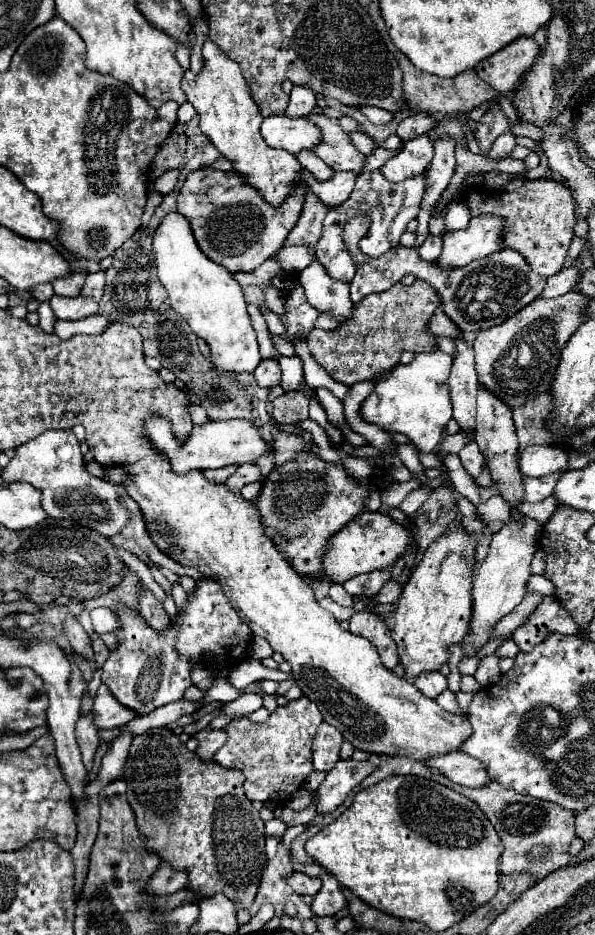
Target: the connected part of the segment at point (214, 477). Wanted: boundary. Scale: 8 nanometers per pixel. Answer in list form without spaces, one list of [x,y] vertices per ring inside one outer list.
[[[226,466],[226,468],[220,468],[220,470],[206,470],[204,476],[212,482],[226,482],[234,472],[236,472],[236,466]]]

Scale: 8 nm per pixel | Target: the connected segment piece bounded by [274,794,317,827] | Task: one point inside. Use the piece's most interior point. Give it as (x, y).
(289, 817)

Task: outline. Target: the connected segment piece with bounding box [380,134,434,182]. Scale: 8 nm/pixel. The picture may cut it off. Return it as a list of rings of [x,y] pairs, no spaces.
[[[422,134],[410,142],[404,142],[404,150],[390,158],[380,172],[386,176],[390,182],[400,182],[404,178],[414,178],[414,174],[424,174],[432,162],[434,150],[432,150],[432,140]]]

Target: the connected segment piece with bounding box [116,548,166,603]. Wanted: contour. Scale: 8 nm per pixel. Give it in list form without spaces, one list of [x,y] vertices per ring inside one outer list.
[[[116,548],[116,552],[120,559],[122,559],[128,567],[136,573],[140,580],[153,592],[154,596],[163,603],[165,599],[164,589],[154,580],[150,569],[141,560],[130,552]]]

